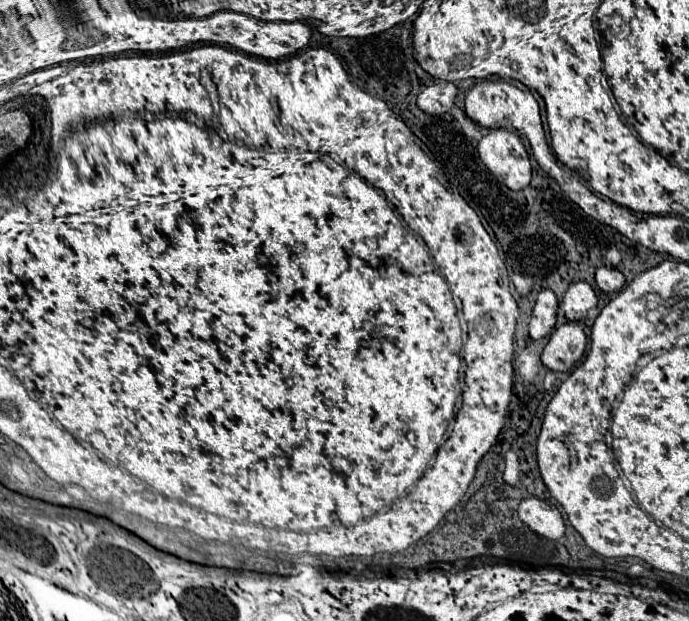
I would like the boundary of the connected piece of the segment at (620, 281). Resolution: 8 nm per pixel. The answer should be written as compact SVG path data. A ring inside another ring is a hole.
M600 266L596 270L596 284L600 290L604 290L606 294L610 292L620 292L624 286L624 276L620 270L612 268L612 266Z

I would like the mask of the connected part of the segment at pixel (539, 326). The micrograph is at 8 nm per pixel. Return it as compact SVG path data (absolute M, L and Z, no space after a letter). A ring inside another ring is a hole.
M542 290L536 296L532 318L530 318L530 338L540 340L548 336L556 326L556 294L552 290Z

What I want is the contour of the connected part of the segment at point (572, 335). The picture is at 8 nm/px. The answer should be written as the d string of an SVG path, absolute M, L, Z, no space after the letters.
M566 322L558 326L544 352L542 352L542 364L556 372L568 372L584 354L586 350L586 334L576 322Z

